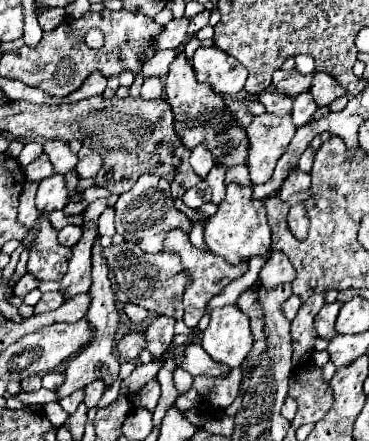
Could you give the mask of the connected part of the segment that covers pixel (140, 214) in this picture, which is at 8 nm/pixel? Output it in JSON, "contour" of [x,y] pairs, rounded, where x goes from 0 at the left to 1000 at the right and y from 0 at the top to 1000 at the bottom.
{"contour":[[[415,395],[377,399],[366,422],[322,444],[312,463],[312,517],[322,531],[339,535],[344,549],[377,553],[393,571],[436,571],[436,553],[447,540],[442,531],[453,531],[463,517],[496,517],[501,526],[518,522],[512,494],[469,467],[458,413]]]}

